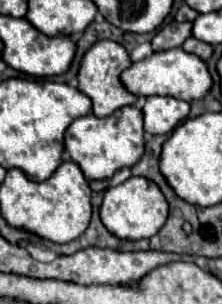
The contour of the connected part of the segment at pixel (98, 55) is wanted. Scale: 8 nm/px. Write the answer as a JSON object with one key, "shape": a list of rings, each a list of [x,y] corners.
{"shape":[[[103,39],[103,41],[97,41],[93,43],[83,59],[81,59],[81,65],[79,65],[79,73],[77,73],[77,79],[79,79],[79,91],[85,93],[91,103],[93,103],[93,115],[95,117],[107,117],[111,115],[113,111],[117,111],[119,107],[125,107],[125,105],[133,105],[137,101],[137,97],[133,93],[129,93],[123,83],[119,81],[119,75],[131,65],[131,59],[129,59],[129,53],[125,51],[123,45],[115,43],[115,41],[109,41],[109,39]]]}

